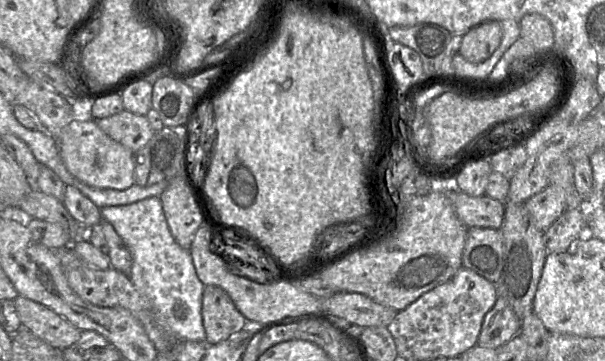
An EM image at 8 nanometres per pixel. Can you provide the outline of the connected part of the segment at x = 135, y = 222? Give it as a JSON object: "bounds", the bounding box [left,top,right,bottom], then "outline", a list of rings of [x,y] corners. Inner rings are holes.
{"bounds":[100,197,206,342],"outline":[[[149,197],[127,205],[103,207],[100,209],[100,213],[102,220],[108,222],[114,228],[132,253],[133,263],[129,278],[136,289],[154,305],[181,340],[205,342],[206,333],[202,319],[202,300],[205,285],[196,274],[190,250],[182,248],[172,236],[160,197]],[[177,302],[183,302],[187,307],[187,314],[184,319],[176,318],[173,313],[174,305]]]}

